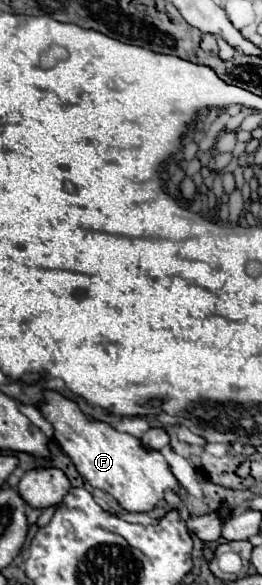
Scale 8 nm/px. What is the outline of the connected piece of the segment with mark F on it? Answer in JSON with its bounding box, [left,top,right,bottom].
[40,390,180,512]

